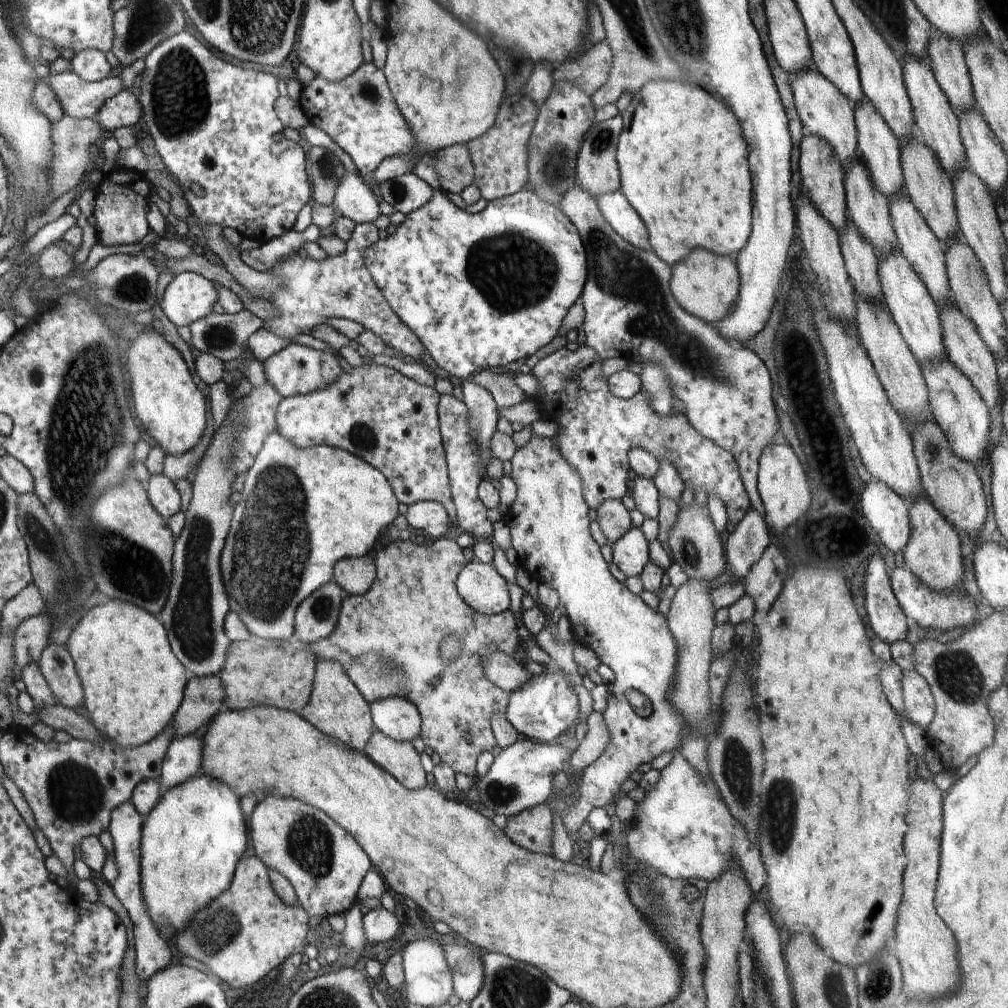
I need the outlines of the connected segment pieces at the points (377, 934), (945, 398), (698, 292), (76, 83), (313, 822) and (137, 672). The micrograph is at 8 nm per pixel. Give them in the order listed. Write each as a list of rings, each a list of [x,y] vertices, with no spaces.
[[[383,907],[365,910],[363,929],[369,944],[382,944],[396,936],[398,919],[393,912],[387,911]]]
[[[949,358],[938,359],[932,364],[926,363],[921,365],[921,369],[929,389],[929,407],[933,419],[937,421],[942,432],[945,432],[953,451],[963,459],[976,464],[989,450],[989,410],[986,400],[973,382]]]
[[[696,248],[690,258],[682,260],[682,264],[673,264],[672,269],[673,295],[687,313],[716,326],[733,311],[739,297],[740,276],[737,263],[730,256],[718,256],[704,248]]]
[[[65,71],[58,75],[49,74],[46,78],[39,77],[39,84],[42,81],[49,82],[54,90],[57,90],[59,103],[62,105],[63,112],[77,119],[94,119],[101,106],[113,96],[118,95],[124,90],[120,77],[106,77],[98,82],[85,81],[74,71]]]
[[[266,796],[262,802],[256,804],[249,819],[255,855],[268,869],[277,870],[288,879],[296,893],[297,902],[310,916],[328,918],[332,914],[347,913],[354,906],[352,900],[356,900],[360,884],[372,864],[364,850],[356,844],[356,840],[346,830],[342,830],[330,816],[300,800]]]
[[[110,599],[104,605],[96,604],[87,609],[63,643],[76,662],[78,676],[84,685],[85,704],[82,711],[104,738],[123,747],[137,747],[150,742],[170,724],[182,704],[189,675],[173,652],[168,630],[152,614],[135,604]]]

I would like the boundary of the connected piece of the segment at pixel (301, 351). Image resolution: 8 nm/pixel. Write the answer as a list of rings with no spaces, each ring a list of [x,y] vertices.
[[[290,343],[286,348],[270,356],[263,362],[265,380],[271,383],[284,399],[296,395],[308,395],[314,391],[324,391],[346,374],[346,360],[342,360],[338,350],[317,350],[305,345]]]

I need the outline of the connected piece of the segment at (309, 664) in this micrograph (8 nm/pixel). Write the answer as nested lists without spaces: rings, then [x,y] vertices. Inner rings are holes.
[[[254,637],[249,641],[232,641],[227,662],[218,673],[225,686],[228,710],[266,705],[300,714],[312,698],[317,668],[317,658],[309,658],[304,646],[305,643],[295,637],[288,640]],[[246,672],[250,672],[250,678],[238,678]]]

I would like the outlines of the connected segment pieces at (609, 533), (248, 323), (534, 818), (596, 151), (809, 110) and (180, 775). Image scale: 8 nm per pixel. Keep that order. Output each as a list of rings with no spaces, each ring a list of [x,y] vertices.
[[[606,499],[605,502],[597,508],[597,512],[598,518],[596,521],[601,526],[609,544],[622,538],[622,535],[632,527],[630,513],[621,500]]]
[[[243,308],[233,315],[212,312],[187,327],[195,353],[208,353],[222,362],[230,362],[241,356],[250,335],[261,329],[263,323],[250,310]]]
[[[540,803],[532,808],[523,810],[516,816],[507,817],[504,831],[519,846],[530,852],[552,855],[552,814],[551,807],[547,803]]]
[[[618,114],[606,121],[595,121],[582,141],[577,156],[576,178],[579,186],[591,193],[594,198],[610,193],[617,193],[621,190],[621,171],[620,165],[617,163],[616,152],[623,130],[624,121],[620,114]]]
[[[815,68],[789,74],[794,104],[800,117],[804,135],[818,135],[832,146],[844,170],[858,154],[857,130],[853,106],[849,100]]]
[[[201,733],[174,739],[165,754],[159,779],[162,791],[183,785],[190,779],[203,775],[201,756],[204,741]]]

